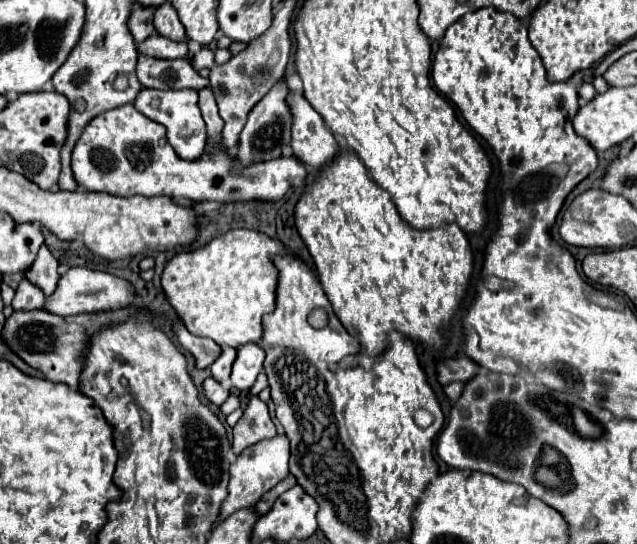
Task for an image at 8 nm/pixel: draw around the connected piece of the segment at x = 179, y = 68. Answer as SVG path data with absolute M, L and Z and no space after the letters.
M139 54L137 78L145 88L193 88L201 90L209 84L209 79L199 76L193 70L189 59L163 60Z

